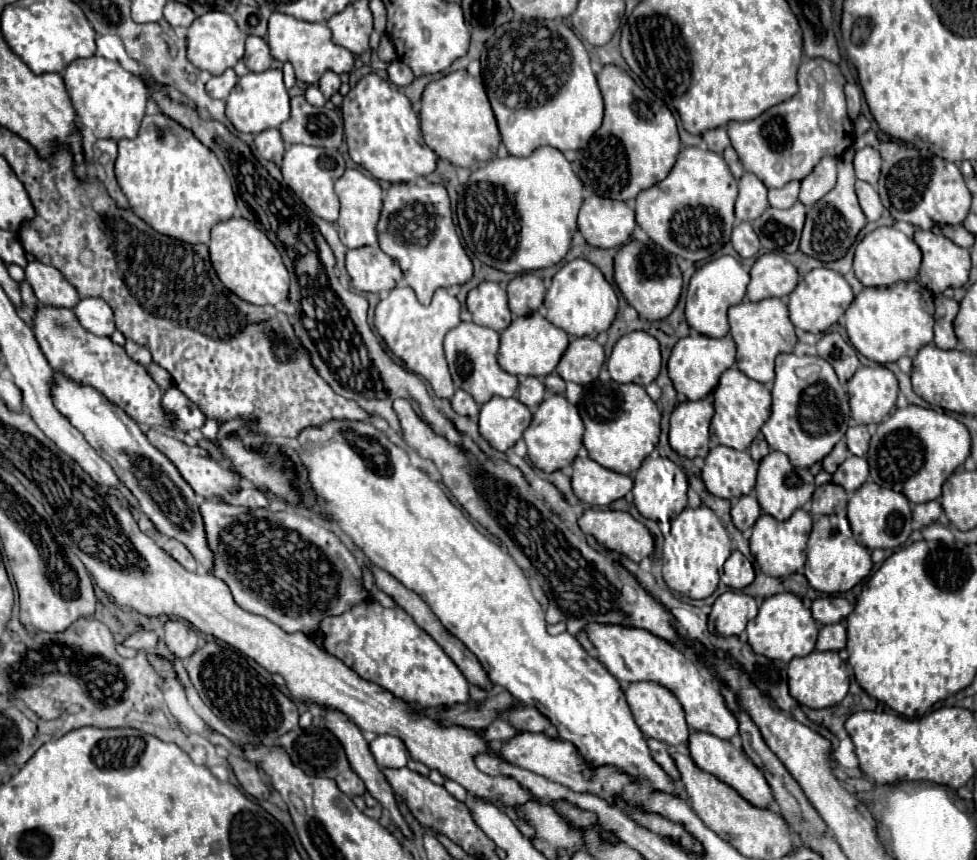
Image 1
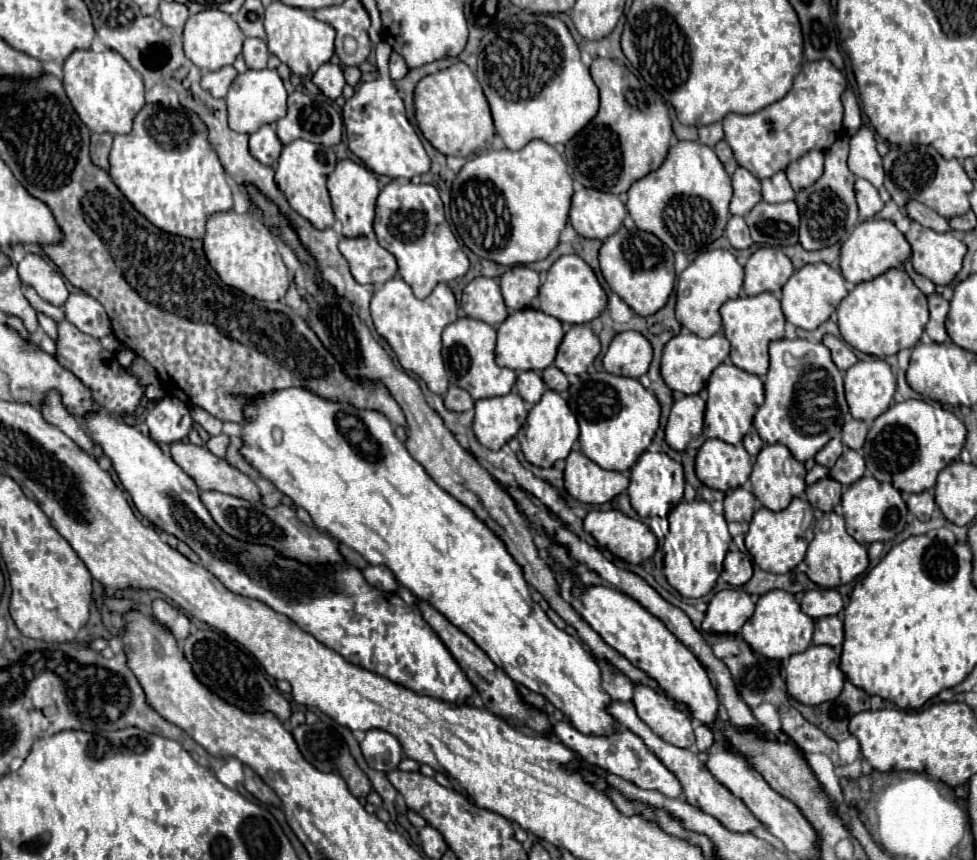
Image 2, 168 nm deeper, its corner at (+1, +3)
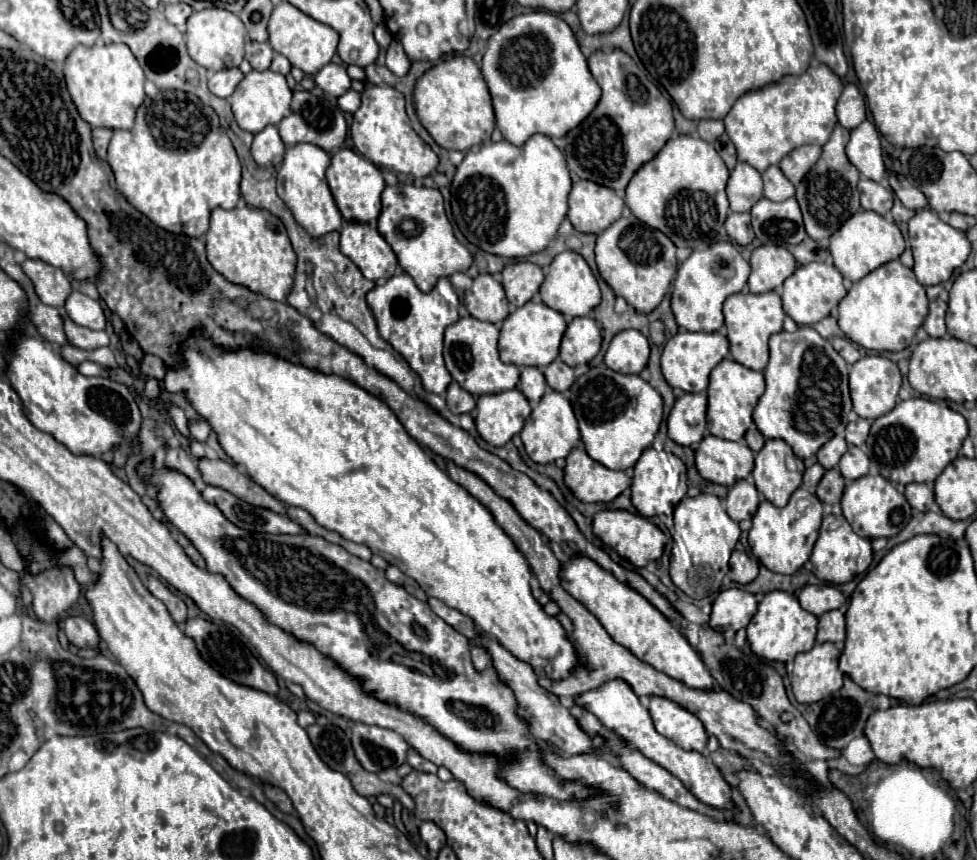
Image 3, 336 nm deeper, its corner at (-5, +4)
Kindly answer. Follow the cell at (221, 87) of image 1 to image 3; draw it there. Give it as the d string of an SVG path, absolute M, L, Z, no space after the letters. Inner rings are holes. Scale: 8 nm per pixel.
M238 67L216 71L216 73L212 73L210 79L208 79L208 89L210 89L216 97L226 99L226 97L230 97L230 95L234 93L234 89L236 89L236 85L242 81L242 77L244 77L244 73L242 73Z

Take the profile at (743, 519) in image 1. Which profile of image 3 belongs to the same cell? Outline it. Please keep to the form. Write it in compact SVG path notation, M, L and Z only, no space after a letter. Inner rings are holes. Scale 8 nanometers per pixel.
M742 479L736 485L732 485L728 489L728 497L726 497L726 511L734 521L744 521L744 519L752 519L752 515L756 513L756 507L760 503L758 491L754 487L754 483Z

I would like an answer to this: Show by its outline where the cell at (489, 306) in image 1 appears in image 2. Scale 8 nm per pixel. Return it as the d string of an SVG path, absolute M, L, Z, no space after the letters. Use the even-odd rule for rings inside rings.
M484 276L474 278L464 288L460 304L462 304L462 310L466 312L466 316L470 316L474 320L482 320L490 326L502 324L502 320L506 320L506 316L508 316L498 282L492 278L484 278Z

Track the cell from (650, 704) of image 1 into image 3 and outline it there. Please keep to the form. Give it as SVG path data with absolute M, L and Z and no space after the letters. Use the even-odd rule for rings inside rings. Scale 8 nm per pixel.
M650 697L648 711L652 715L654 727L660 735L674 741L678 747L688 751L704 751L706 749L706 729L696 715L684 711L678 703L664 697Z

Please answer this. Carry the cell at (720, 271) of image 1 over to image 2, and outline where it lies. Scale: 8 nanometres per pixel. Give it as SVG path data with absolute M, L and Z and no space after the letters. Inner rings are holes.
M725 236L708 244L708 248L704 252L699 252L690 262L690 266L678 274L676 320L700 338L710 338L716 332L720 332L722 328L722 318L718 312L720 306L730 298L738 298L742 290L744 267L738 260L747 260L756 249L757 246L753 245L747 250L735 250Z

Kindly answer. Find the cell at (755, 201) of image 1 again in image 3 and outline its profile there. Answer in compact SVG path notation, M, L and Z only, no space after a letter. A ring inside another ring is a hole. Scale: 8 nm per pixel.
M738 161L734 171L730 173L726 193L728 193L728 201L730 201L732 211L736 211L736 213L750 211L752 205L764 197L760 173L752 165Z

